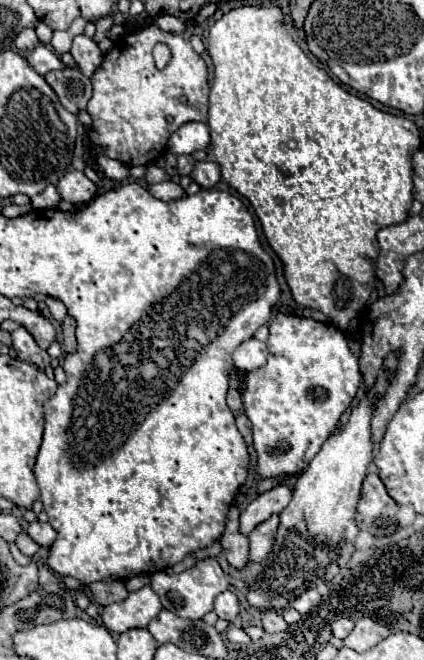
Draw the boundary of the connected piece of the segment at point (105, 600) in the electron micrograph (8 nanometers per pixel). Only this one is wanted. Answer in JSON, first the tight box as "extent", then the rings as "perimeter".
{"extent":[89,580,129,606],"perimeter":[[[109,580],[109,582],[89,584],[91,602],[101,604],[101,606],[107,606],[107,604],[113,604],[113,602],[121,602],[121,600],[125,600],[127,594],[129,592],[125,590],[123,580]]]}

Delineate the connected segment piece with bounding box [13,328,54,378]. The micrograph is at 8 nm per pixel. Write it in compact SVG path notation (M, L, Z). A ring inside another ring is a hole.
M17 328L13 332L13 348L17 352L17 358L23 362L31 362L39 366L49 378L54 378L53 368L51 367L51 358L47 350L41 350L33 336L25 328Z

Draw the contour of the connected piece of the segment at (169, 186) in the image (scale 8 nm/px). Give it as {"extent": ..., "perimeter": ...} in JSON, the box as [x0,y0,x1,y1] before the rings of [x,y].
{"extent":[149,182,185,200],"perimeter":[[[175,182],[151,184],[151,186],[149,186],[149,192],[151,192],[153,196],[157,196],[159,200],[177,200],[177,198],[181,198],[181,196],[185,194],[185,190],[183,190],[179,184],[175,184]]]}

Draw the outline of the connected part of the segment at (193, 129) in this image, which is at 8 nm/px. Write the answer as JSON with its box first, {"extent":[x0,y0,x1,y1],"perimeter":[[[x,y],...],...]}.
{"extent":[167,122,209,156],"perimeter":[[[189,122],[171,134],[167,150],[173,152],[175,156],[193,154],[197,150],[203,150],[207,144],[209,144],[209,126],[205,122]]]}

